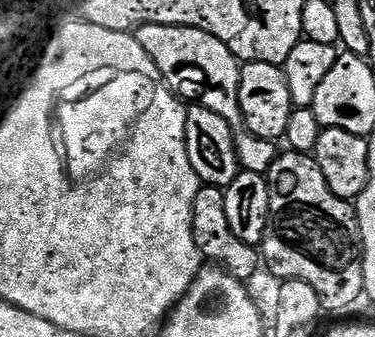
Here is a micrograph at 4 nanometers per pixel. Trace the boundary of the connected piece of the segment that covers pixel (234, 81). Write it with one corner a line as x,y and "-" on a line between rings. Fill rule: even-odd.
150,23
137,28
137,38
141,49
145,49
149,57
153,57
153,65
157,65
167,86
180,99
191,105
213,109
213,113
229,121
229,125
236,131
235,144
240,168
258,175
266,175
277,154
276,144
272,140
252,135
250,131
244,129
239,104
241,63
230,49
220,39
213,37
213,33
205,33
196,27

